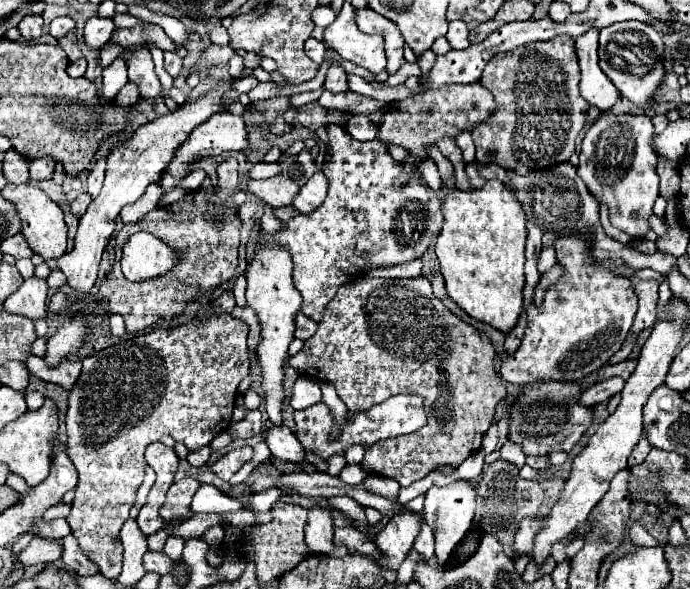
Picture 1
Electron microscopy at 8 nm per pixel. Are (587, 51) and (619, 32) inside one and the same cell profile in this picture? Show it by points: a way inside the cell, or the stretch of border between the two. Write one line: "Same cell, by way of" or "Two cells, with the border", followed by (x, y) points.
Two cells, with the border (599, 31), (599, 66), (601, 67), (601, 70), (607, 75), (607, 78), (610, 80), (610, 83), (613, 83), (614, 87), (617, 87), (620, 97)

